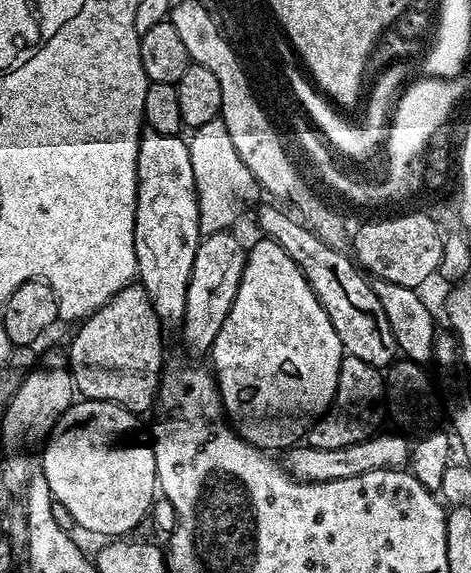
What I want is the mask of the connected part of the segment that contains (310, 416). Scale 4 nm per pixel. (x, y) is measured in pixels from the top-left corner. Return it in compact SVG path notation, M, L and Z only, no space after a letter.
M259 237L255 244L250 244L247 253L247 264L243 270L241 285L237 289L237 297L233 301L233 309L229 309L229 317L225 317L225 325L221 325L221 333L217 333L215 344L211 346L209 352L212 363L210 363L210 366L213 368L215 381L219 384L219 396L223 398L223 410L235 430L244 439L251 442L254 447L264 449L283 447L282 449L287 449L298 444L306 436L311 424L332 406L335 390L337 389L339 366L344 354L343 345L338 339L336 329L330 323L330 318L320 305L319 298L313 293L309 281L303 276L303 270L296 265L293 257L289 257L289 253L285 253L285 249L281 249L281 245L275 239Z

